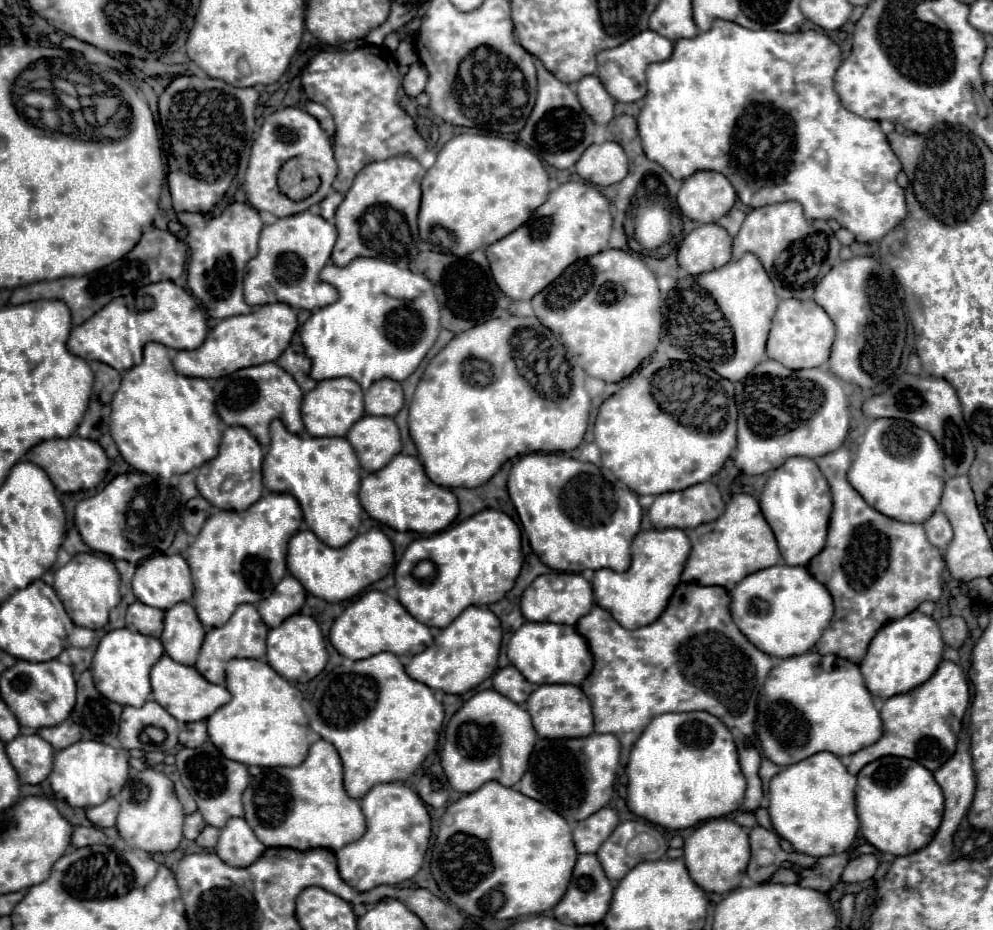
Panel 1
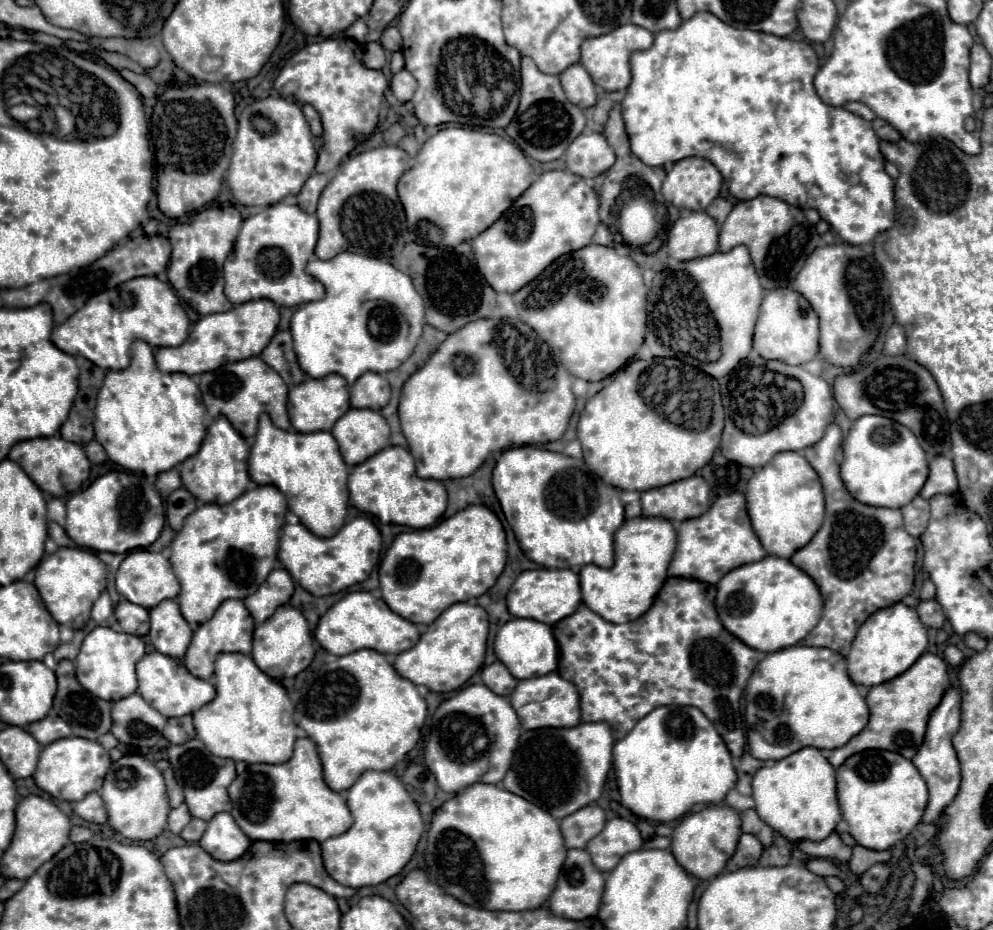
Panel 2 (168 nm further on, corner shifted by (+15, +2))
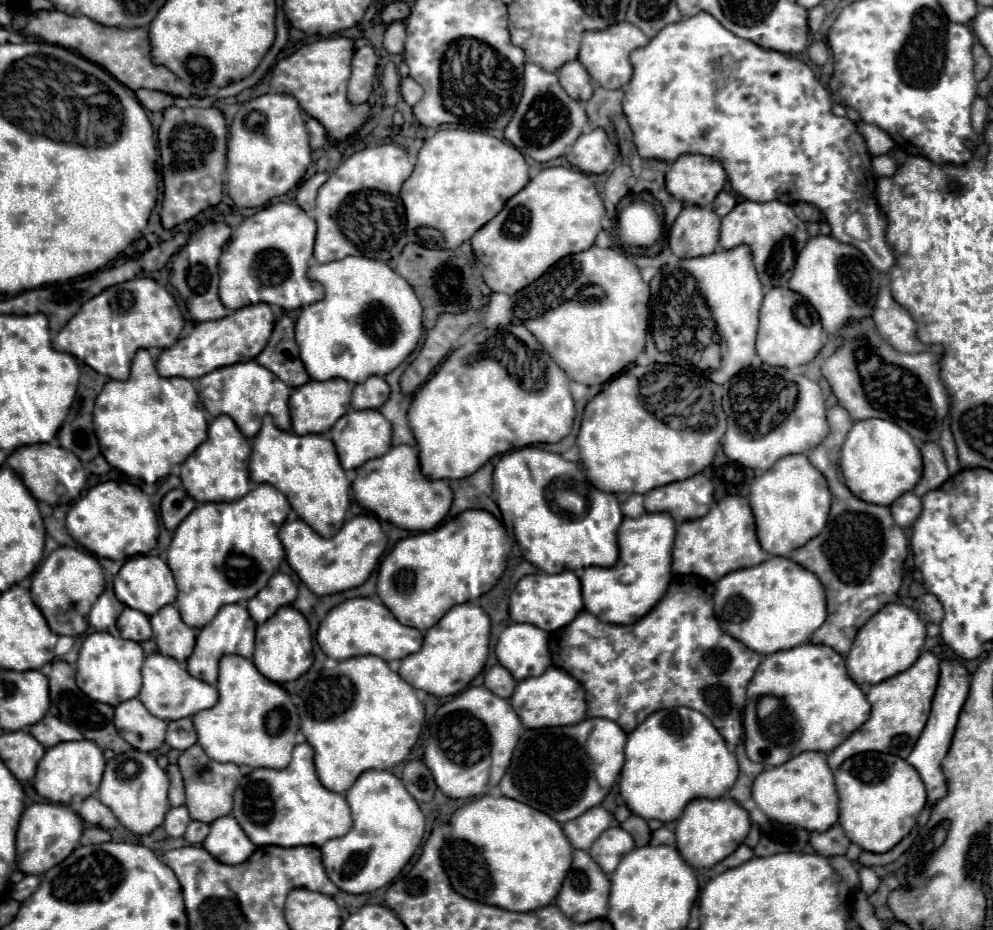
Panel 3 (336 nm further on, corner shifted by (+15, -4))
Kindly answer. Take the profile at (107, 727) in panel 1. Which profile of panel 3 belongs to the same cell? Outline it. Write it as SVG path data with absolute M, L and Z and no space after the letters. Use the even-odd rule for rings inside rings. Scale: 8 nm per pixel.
M58 660L58 662L52 664L52 674L48 676L48 680L50 680L50 700L52 700L50 714L56 716L56 718L60 718L62 722L68 722L70 726L76 726L86 740L92 740L92 742L96 742L102 748L110 748L116 754L124 754L128 750L134 750L132 746L128 746L128 742L124 742L120 738L118 730L114 728L114 720L112 720L114 718L114 708L110 704L102 704L102 702L90 700L76 686L74 676L76 676L76 670L70 664L66 664L62 660Z

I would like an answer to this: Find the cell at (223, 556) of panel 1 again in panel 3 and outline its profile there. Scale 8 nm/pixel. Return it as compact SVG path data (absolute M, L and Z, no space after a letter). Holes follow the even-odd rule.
M260 484L236 502L208 502L194 508L176 528L166 550L166 562L178 586L176 606L190 628L204 628L216 612L240 600L254 598L284 560L278 530L290 504L270 484Z

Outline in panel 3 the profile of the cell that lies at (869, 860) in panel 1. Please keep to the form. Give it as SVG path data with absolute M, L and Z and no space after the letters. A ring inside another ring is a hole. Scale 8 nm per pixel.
M834 824L826 832L814 832L814 834L810 834L810 844L816 850L816 854L832 858L832 856L844 856L848 846L850 846L850 840L846 838L842 826Z

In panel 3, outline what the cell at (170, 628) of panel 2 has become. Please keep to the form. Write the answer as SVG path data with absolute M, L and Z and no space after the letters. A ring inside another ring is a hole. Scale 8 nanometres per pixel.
M172 604L160 608L156 616L150 616L150 622L154 630L154 642L162 654L168 654L178 662L184 662L192 654L196 630L182 622L178 610Z

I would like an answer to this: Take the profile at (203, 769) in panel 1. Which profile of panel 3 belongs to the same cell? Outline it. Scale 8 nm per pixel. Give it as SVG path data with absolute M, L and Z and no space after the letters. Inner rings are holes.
M194 744L194 748L188 748L180 754L178 768L182 772L182 780L184 780L184 788L186 788L186 808L188 808L192 820L210 824L216 818L228 816L232 812L232 794L238 784L238 780L236 780L238 766L236 764L214 762L206 756L206 752L198 744Z

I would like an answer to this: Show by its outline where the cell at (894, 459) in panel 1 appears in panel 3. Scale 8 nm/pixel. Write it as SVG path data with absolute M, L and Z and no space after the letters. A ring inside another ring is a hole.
M870 418L854 422L842 446L840 468L842 476L846 478L846 486L852 490L852 494L856 494L856 498L864 498L864 502L880 506L890 506L896 498L900 498L900 494L914 490L916 482L920 482L922 458L920 448L914 444L906 430L894 422Z

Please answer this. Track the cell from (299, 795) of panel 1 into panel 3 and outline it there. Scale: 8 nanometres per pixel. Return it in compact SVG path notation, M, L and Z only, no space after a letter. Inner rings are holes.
M298 744L292 762L282 770L258 768L246 776L234 792L232 816L256 846L322 846L332 838L344 836L352 828L345 793L326 790L314 770L314 750L310 744Z

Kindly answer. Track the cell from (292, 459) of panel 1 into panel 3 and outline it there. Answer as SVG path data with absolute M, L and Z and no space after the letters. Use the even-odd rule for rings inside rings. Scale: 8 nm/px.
M264 416L249 457L249 475L252 482L272 484L286 494L298 518L312 526L322 538L332 538L332 534L340 530L342 516L346 516L350 506L350 482L330 438L322 434L288 434L278 430L270 416Z

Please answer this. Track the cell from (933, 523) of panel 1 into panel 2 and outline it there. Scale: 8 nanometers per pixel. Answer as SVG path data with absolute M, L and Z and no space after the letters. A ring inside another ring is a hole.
M916 496L912 502L902 506L900 512L904 516L906 532L918 538L920 532L924 532L924 528L928 526L928 502L922 496Z

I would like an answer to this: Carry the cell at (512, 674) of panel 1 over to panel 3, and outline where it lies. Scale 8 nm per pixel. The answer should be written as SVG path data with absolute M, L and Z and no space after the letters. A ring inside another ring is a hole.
M496 664L484 674L484 686L490 692L494 692L496 696L508 700L512 696L512 690L516 688L516 680L512 678L512 674L508 670L504 670L504 666Z

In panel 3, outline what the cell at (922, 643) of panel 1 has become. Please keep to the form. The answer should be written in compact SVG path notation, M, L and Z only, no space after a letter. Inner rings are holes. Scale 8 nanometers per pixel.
M886 604L880 612L876 612L856 634L856 640L846 658L848 676L856 684L876 684L884 682L884 678L892 678L892 674L900 674L916 662L922 652L926 640L926 622L918 618L918 614L902 604Z

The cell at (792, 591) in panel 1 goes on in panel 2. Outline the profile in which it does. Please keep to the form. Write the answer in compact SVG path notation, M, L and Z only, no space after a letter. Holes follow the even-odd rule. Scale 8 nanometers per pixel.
M766 556L764 560L734 568L718 582L718 616L724 628L754 650L776 652L798 644L822 616L822 596L816 582L788 558Z

